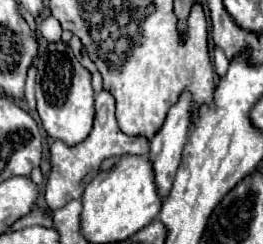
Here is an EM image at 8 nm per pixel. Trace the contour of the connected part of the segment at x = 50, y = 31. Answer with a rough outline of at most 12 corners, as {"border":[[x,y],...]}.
{"border":[[53,16],[39,24],[45,40],[61,40],[61,24]]}

